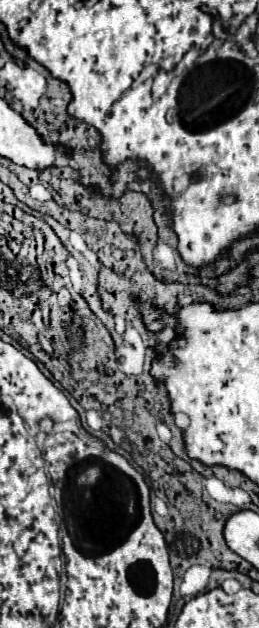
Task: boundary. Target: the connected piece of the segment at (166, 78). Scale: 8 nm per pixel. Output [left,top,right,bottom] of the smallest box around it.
[152,65,178,98]

